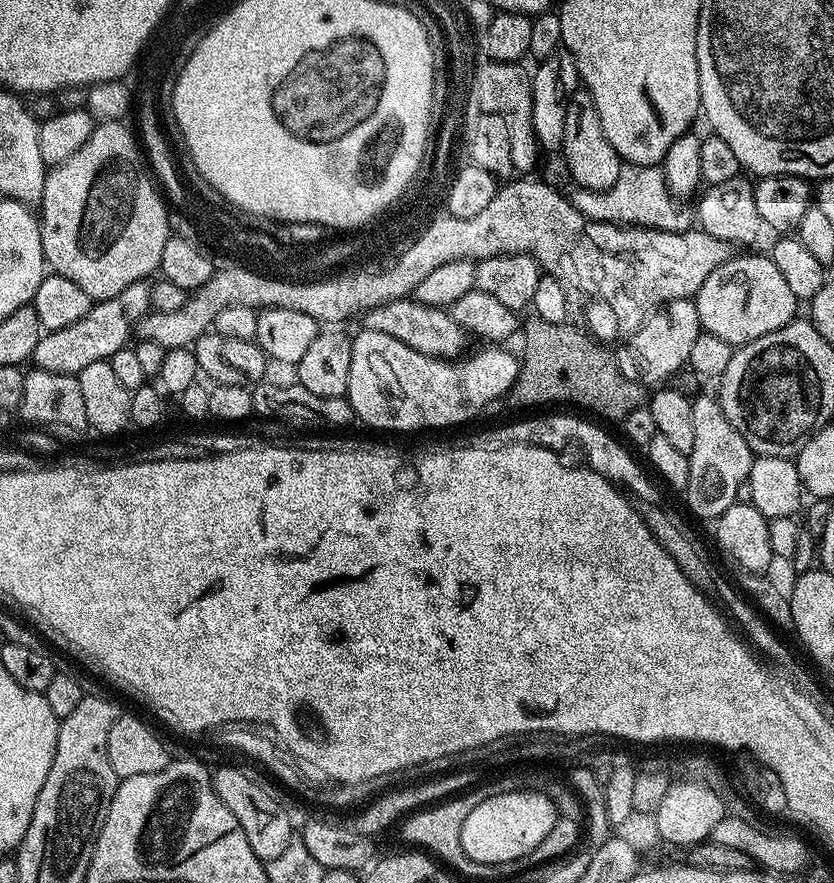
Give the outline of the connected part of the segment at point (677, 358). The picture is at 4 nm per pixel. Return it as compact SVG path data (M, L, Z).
M691 299L670 300L667 304L657 307L655 314L629 340L619 345L616 364L626 378L641 386L663 385L688 364L694 338L698 338L701 330L698 310Z

